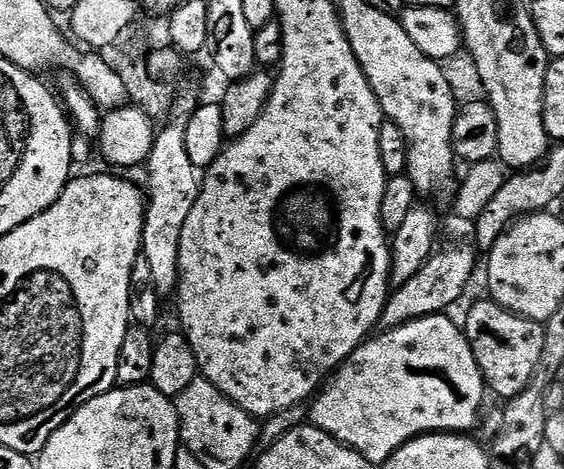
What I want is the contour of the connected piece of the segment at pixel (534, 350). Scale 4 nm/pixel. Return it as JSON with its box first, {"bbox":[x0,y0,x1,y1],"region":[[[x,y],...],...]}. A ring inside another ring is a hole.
{"bbox":[462,300,545,400],"region":[[[485,300],[476,302],[462,321],[462,329],[478,360],[478,368],[484,377],[484,385],[502,400],[517,397],[530,385],[542,358],[545,327],[529,318],[519,318],[514,312],[498,303]]]}

